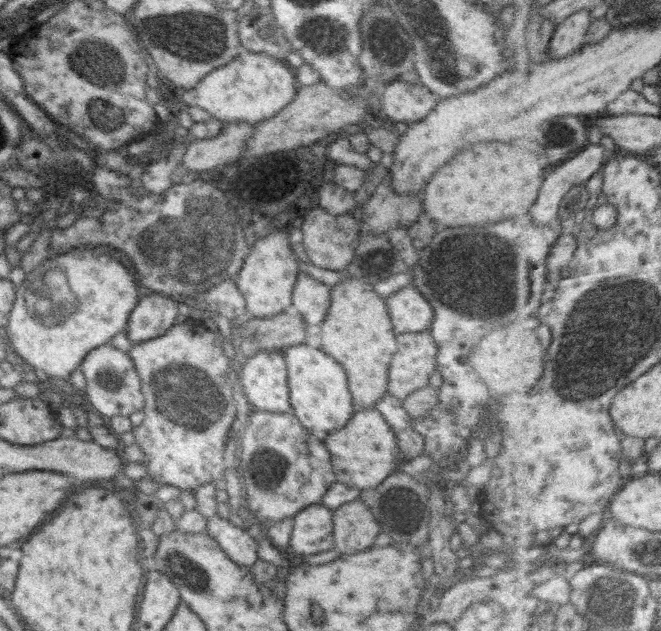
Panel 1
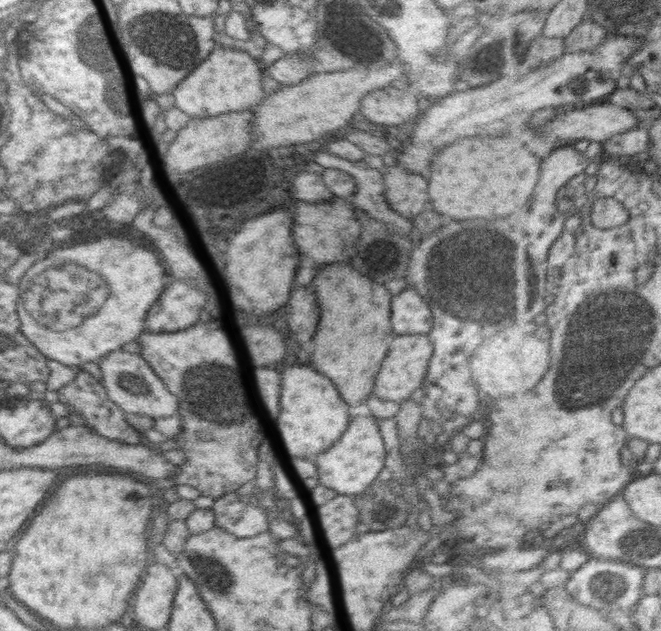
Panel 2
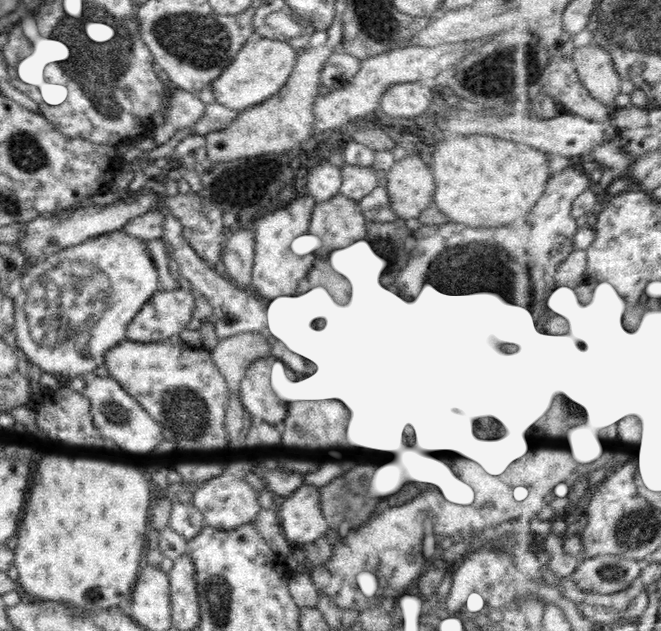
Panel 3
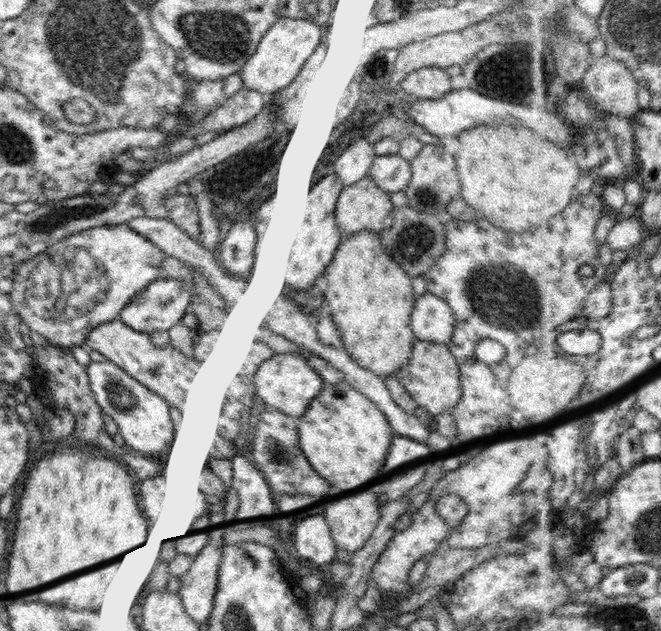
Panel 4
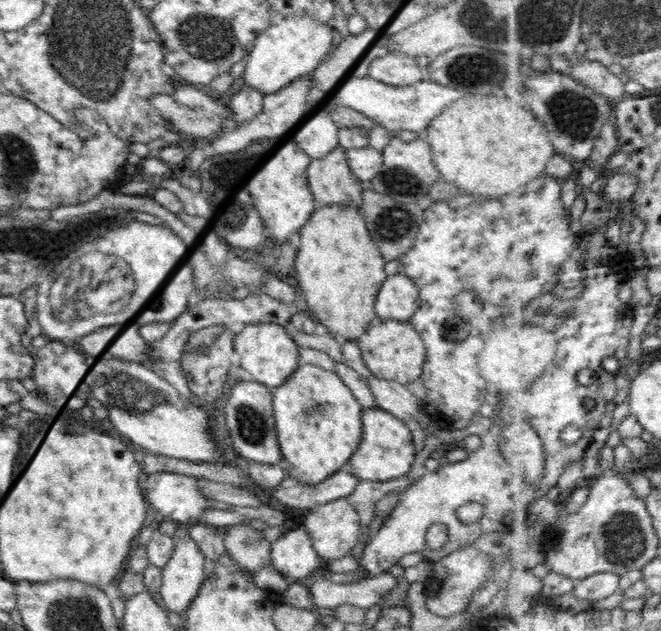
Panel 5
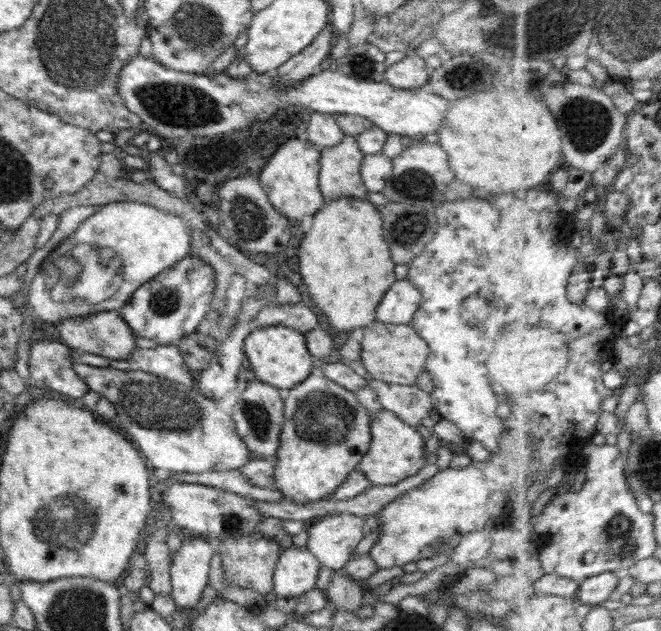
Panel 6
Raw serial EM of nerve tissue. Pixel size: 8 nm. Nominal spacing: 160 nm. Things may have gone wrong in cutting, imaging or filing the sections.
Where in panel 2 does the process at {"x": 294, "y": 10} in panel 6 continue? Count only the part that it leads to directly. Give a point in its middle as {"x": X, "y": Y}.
{"x": 230, "y": 80}

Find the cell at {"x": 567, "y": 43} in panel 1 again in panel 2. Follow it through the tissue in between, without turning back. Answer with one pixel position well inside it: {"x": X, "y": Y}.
{"x": 569, "y": 14}

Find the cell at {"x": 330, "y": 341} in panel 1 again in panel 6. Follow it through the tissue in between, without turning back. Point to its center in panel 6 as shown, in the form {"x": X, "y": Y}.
{"x": 347, "y": 266}

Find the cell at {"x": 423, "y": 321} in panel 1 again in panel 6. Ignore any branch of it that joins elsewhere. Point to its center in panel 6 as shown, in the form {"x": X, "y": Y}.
{"x": 400, "y": 304}

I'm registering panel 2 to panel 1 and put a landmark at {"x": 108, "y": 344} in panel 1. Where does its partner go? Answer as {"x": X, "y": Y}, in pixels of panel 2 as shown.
{"x": 126, "y": 344}

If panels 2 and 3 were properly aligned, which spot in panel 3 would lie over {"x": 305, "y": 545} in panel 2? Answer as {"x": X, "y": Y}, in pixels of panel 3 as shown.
{"x": 291, "y": 539}

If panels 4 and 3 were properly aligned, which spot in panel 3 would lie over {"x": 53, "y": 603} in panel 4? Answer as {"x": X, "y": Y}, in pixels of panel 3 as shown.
{"x": 68, "y": 589}

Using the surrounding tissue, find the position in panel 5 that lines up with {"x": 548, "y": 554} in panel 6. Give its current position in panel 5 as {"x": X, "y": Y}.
{"x": 546, "y": 552}

